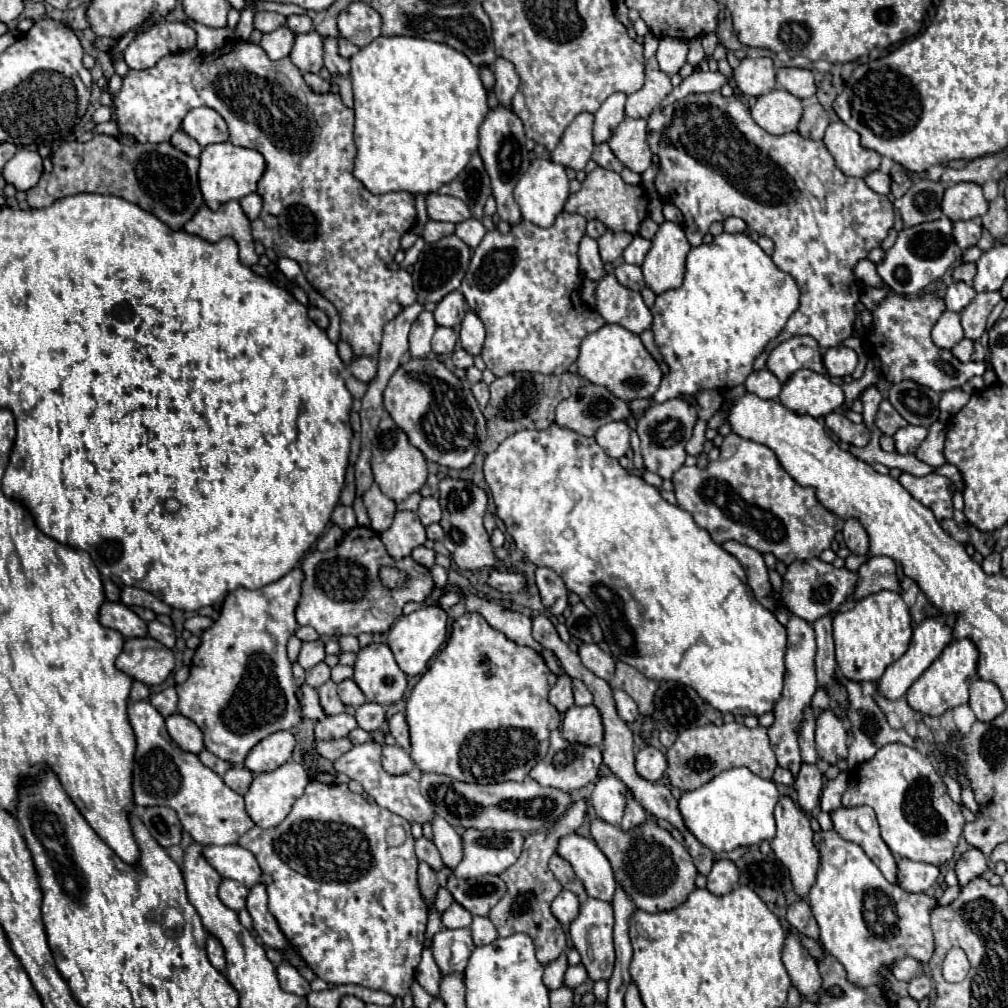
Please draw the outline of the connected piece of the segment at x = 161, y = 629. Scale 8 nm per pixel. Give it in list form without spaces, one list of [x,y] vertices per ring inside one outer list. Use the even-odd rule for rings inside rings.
[[[153,620],[153,622],[147,622],[147,628],[149,628],[149,636],[159,640],[163,646],[167,648],[175,646],[175,632],[171,626],[165,626],[159,620]]]

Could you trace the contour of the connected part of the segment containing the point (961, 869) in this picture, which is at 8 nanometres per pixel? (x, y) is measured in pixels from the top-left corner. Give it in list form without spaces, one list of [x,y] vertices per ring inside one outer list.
[[[971,848],[971,850],[963,852],[957,858],[953,870],[955,870],[957,878],[959,878],[959,886],[965,886],[969,880],[973,880],[973,878],[981,876],[983,872],[987,872],[989,866],[987,866],[985,854],[981,854],[981,850],[977,850],[977,848]]]

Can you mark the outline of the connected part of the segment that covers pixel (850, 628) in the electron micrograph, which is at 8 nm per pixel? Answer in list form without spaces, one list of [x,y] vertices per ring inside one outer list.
[[[883,590],[859,600],[847,612],[839,612],[833,618],[835,636],[835,656],[841,674],[855,682],[879,680],[889,664],[901,658],[911,640],[911,616],[901,594]]]

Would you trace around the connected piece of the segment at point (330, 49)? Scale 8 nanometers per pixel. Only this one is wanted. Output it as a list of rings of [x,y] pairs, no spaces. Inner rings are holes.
[[[323,38],[323,60],[331,74],[349,74],[349,60],[337,54],[337,38]]]

